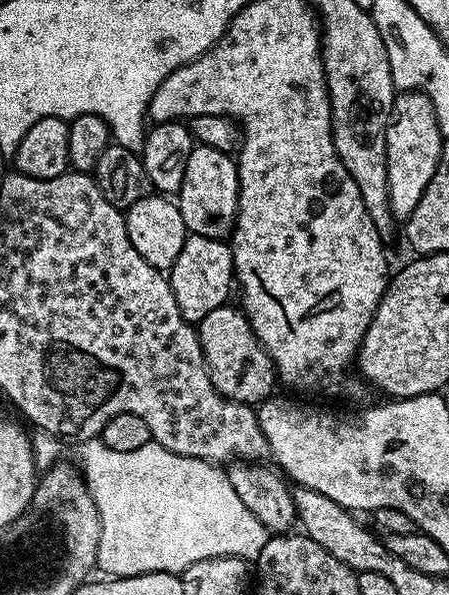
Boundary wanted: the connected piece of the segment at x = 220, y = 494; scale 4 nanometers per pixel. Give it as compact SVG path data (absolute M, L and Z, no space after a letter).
M101 441L94 445L94 459L81 465L80 471L86 490L99 511L100 543L96 550L96 567L103 576L132 577L157 571L182 575L196 562L222 556L257 560L268 532L256 517L252 517L244 501L240 501L236 489L232 489L229 474L219 464L172 453L172 449L164 449L164 445L153 441L140 445L140 449L132 449L132 453L116 453L116 449L108 449Z

